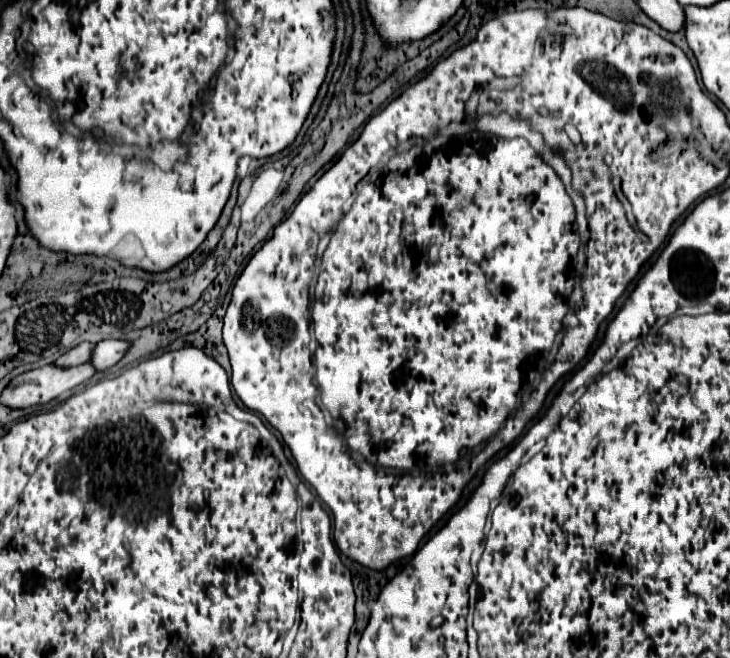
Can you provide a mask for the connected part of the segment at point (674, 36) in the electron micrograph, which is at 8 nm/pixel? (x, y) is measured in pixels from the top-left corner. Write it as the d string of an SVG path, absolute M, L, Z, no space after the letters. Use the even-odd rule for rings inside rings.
M660 28L660 31L661 31L661 33L659 33L659 35L661 35L664 39L666 39L668 41L671 41L676 46L680 47L684 51L684 53L687 55L687 57L689 57L689 60L691 61L691 64L693 65L693 68L695 69L698 83L702 87L704 87L696 58L688 46L684 32L680 31L677 33L672 33L672 32L668 32L662 28Z

